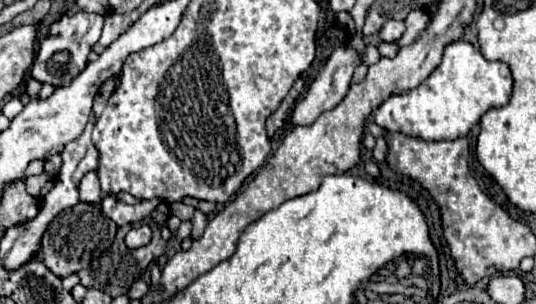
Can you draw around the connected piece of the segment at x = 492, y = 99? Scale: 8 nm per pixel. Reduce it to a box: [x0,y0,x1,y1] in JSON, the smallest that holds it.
[374,41,512,141]

